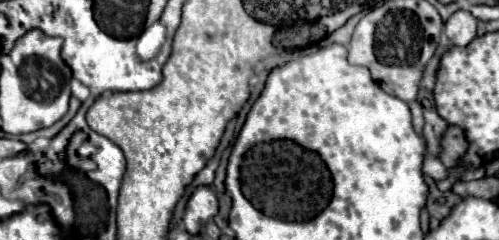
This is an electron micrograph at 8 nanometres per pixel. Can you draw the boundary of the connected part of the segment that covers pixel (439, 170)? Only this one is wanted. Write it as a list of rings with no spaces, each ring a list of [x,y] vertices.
[[[426,156],[426,158],[424,158],[424,174],[432,176],[434,180],[444,180],[444,178],[448,178],[450,170],[448,170],[438,158]]]

